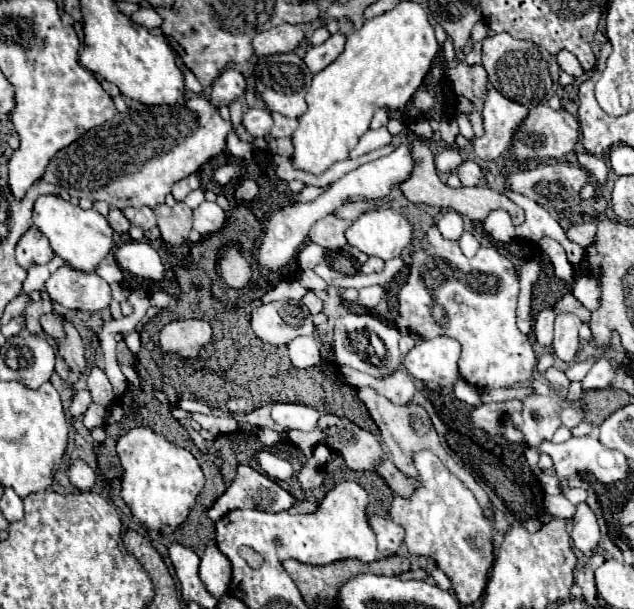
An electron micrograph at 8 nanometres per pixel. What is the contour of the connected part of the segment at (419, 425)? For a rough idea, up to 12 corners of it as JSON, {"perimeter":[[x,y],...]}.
{"perimeter":[[361,388],[389,458],[417,480],[413,454],[431,450],[475,494],[485,516],[489,498],[471,472],[441,448],[419,404],[397,406]]}

